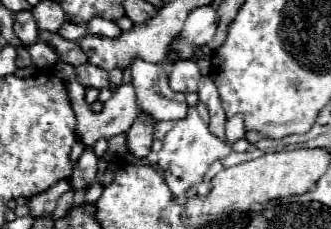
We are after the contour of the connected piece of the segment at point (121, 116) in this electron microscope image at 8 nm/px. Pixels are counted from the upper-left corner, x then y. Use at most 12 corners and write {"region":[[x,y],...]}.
{"region":[[55,63],[77,115],[85,147],[129,131],[139,117],[135,89],[123,83],[93,113],[75,69]]}

